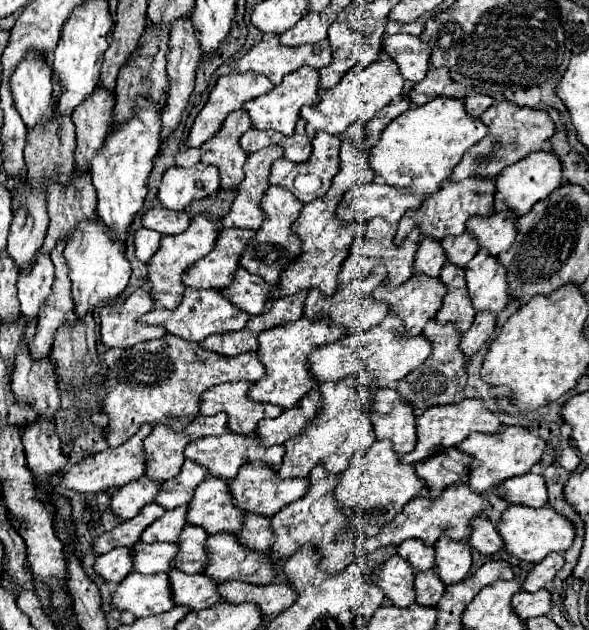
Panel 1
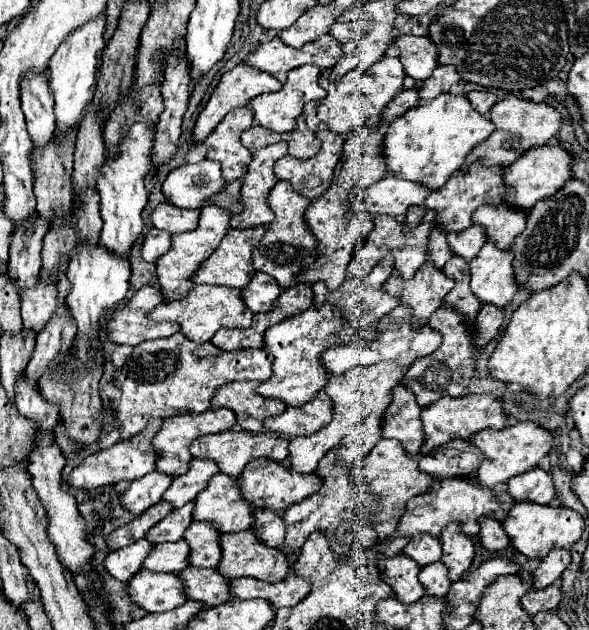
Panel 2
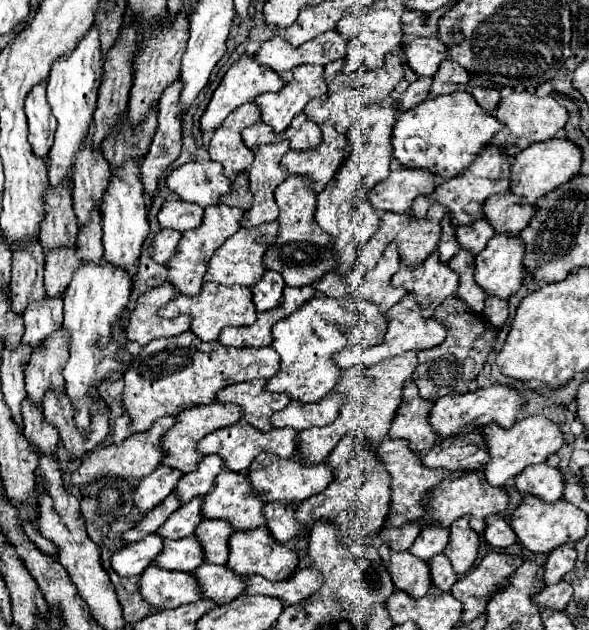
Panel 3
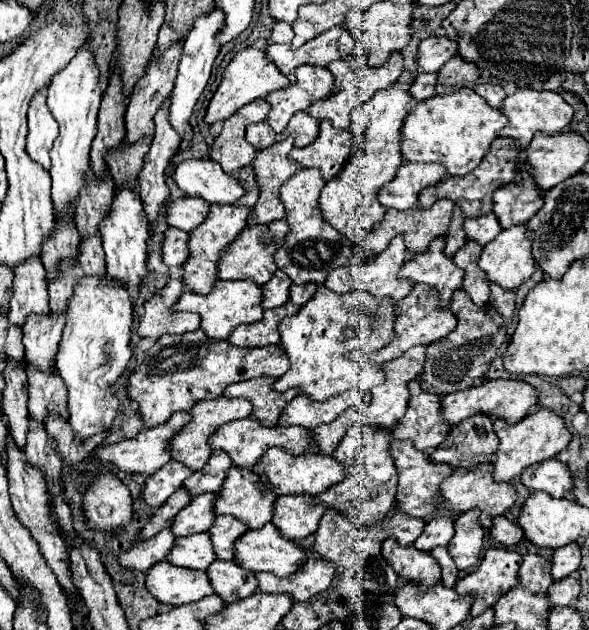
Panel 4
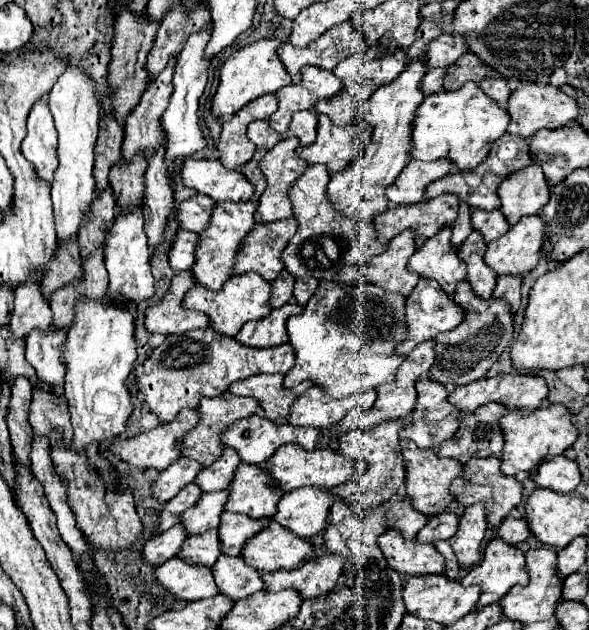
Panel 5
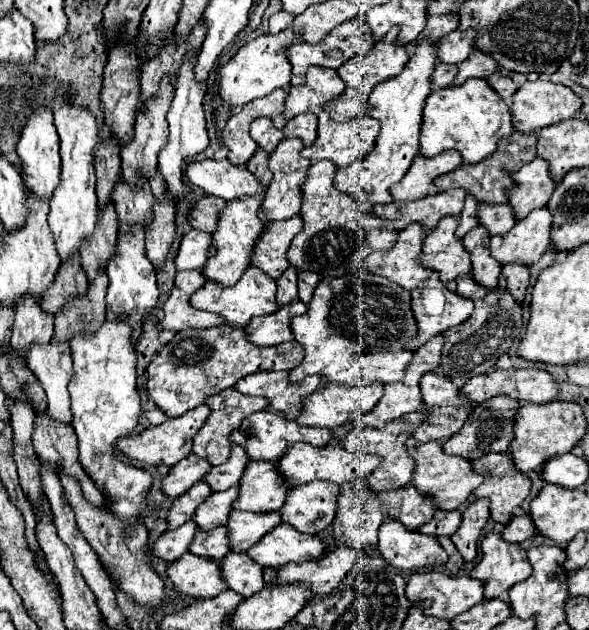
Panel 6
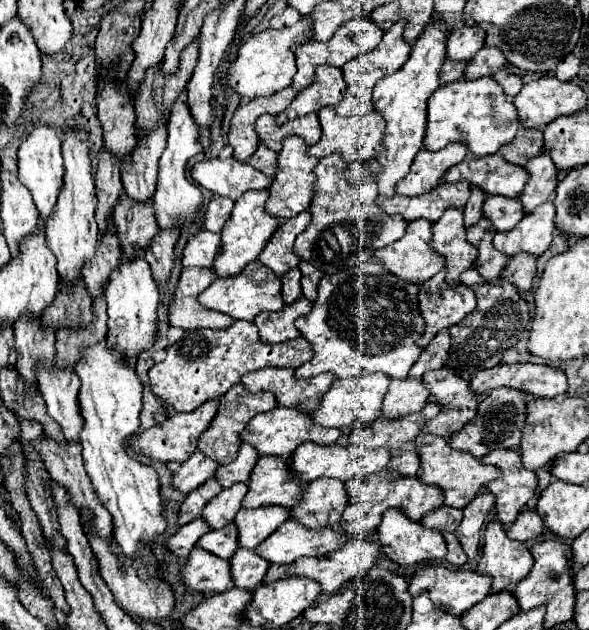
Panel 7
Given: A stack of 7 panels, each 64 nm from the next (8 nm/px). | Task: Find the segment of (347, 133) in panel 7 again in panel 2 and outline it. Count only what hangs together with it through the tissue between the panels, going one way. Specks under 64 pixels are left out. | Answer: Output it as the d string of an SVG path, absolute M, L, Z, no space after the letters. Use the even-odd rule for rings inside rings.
M322 124L316 134L322 140L320 152L316 156L300 160L286 154L274 164L276 176L280 180L292 182L296 191L310 200L322 196L328 190L344 146L344 138L334 134L330 128L324 128Z

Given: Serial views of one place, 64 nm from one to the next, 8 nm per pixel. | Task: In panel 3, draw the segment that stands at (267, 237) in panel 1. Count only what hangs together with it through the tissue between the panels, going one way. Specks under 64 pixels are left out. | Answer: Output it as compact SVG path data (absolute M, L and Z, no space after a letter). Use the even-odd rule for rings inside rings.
M288 176L276 188L274 198L280 208L280 234L276 238L276 244L264 254L264 264L270 270L280 272L288 286L316 284L316 280L320 280L320 276L324 276L328 268L332 268L332 252L328 252L332 236L328 236L328 232L320 232L320 226L314 222L316 192L312 192L312 184L308 184L304 176Z

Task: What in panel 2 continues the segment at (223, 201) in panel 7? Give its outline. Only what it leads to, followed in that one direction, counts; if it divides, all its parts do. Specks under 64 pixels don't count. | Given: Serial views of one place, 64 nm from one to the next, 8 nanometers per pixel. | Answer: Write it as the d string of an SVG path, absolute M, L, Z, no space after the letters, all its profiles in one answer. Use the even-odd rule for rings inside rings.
M162 202L158 204L158 208L152 214L152 224L154 228L166 230L170 234L178 234L178 232L188 232L192 228L196 228L200 220L200 212L198 210L190 210L190 208L172 208L172 204Z

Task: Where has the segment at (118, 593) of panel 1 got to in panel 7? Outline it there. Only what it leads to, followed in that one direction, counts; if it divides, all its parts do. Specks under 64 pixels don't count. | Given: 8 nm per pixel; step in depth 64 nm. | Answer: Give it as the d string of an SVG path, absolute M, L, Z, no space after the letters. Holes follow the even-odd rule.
M194 548L182 568L184 582L198 592L224 592L234 588L228 560L212 556L202 548Z

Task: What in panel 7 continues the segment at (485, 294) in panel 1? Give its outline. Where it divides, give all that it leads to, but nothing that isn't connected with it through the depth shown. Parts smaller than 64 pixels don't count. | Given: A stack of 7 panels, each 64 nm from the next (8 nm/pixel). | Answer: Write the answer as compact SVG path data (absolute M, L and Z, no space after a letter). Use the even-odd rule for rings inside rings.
M552 200L540 204L532 214L524 216L520 224L508 232L498 232L494 236L494 246L508 254L514 256L518 252L530 252L540 256L542 252L548 250L554 234L556 234L556 206Z

